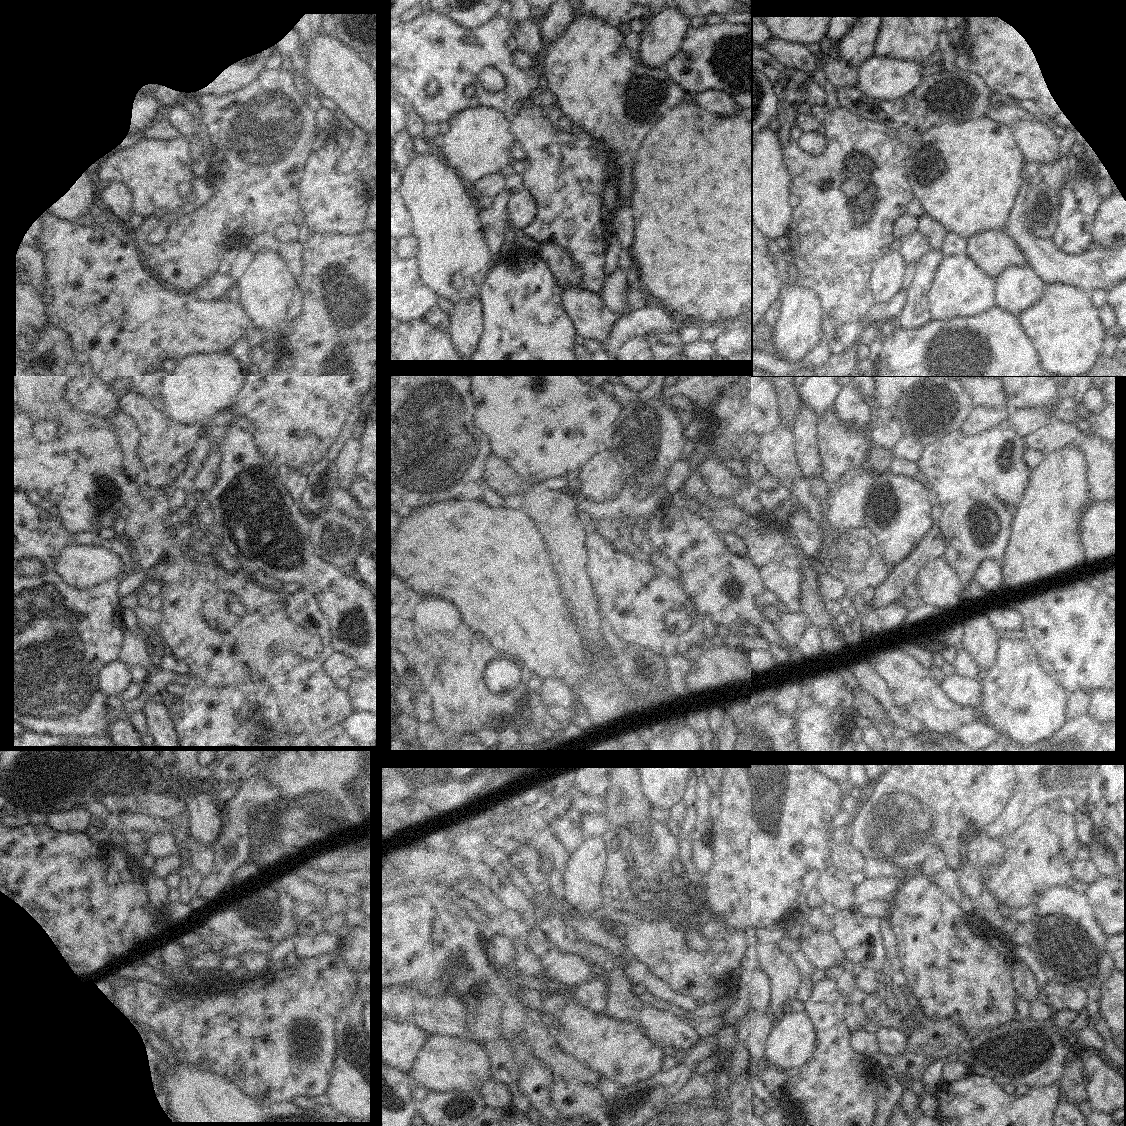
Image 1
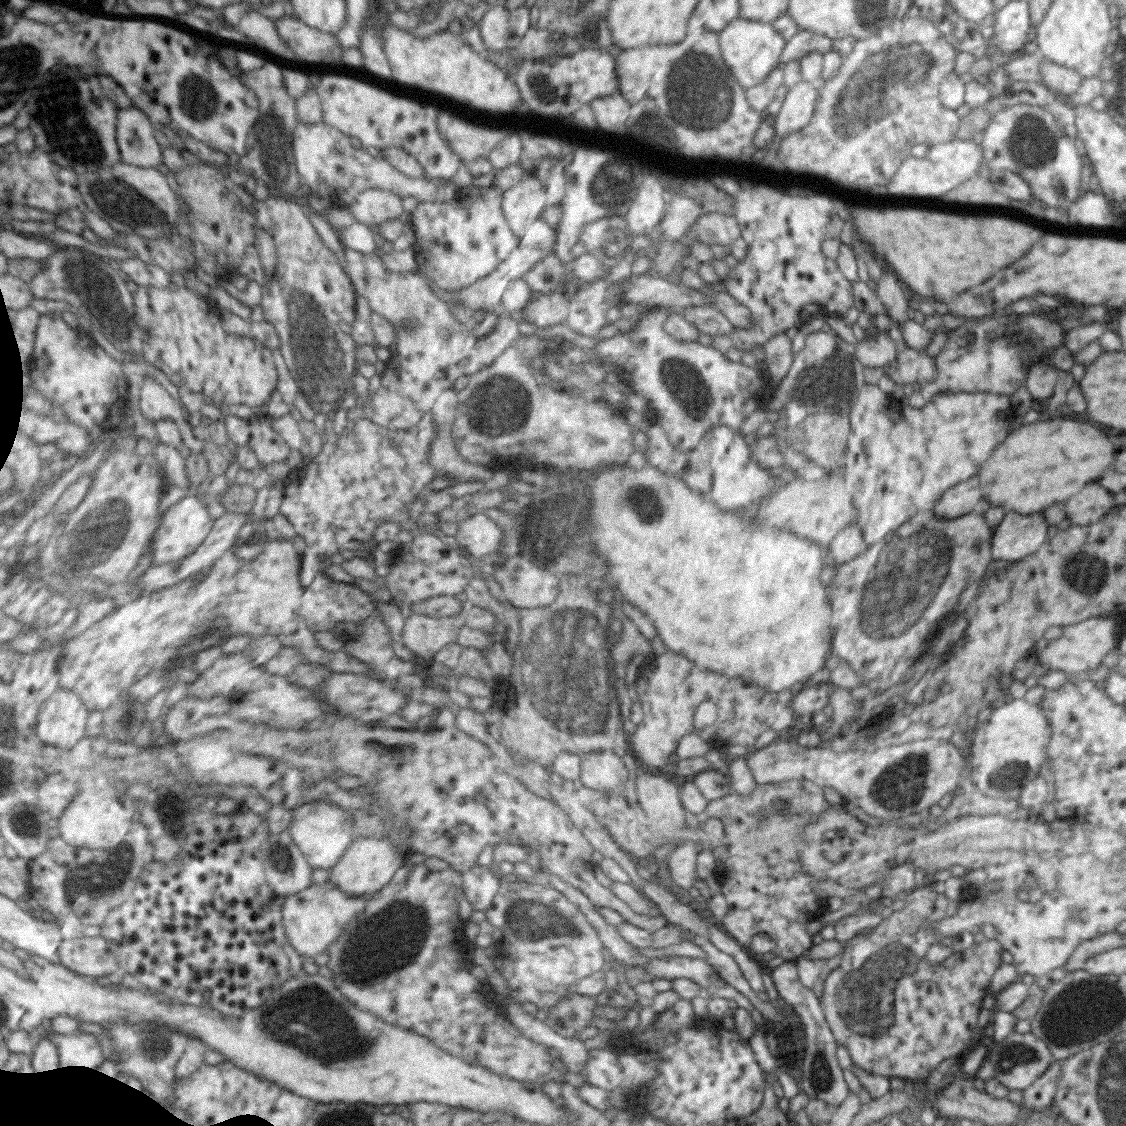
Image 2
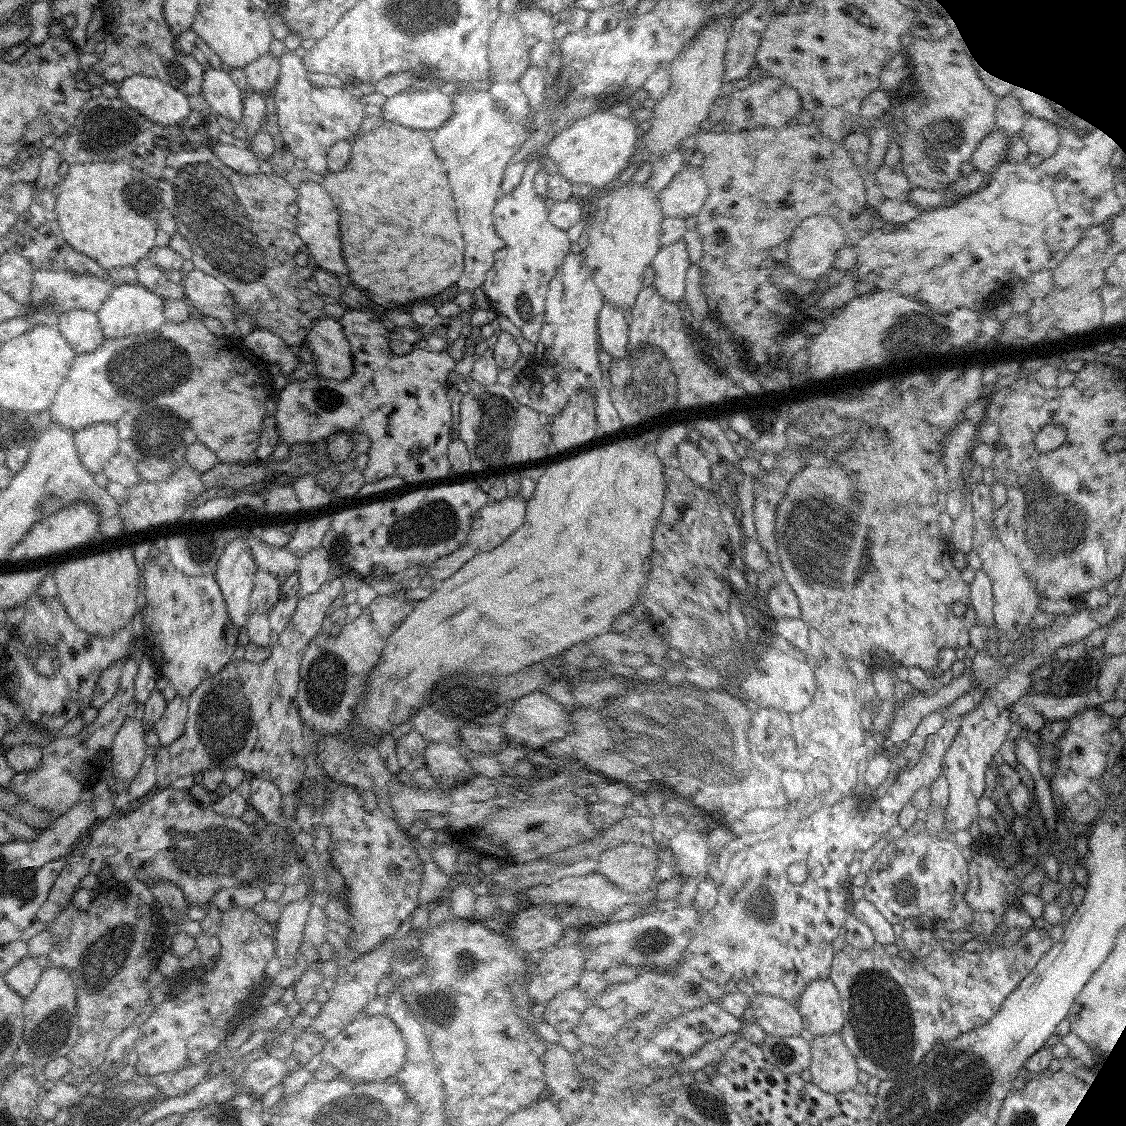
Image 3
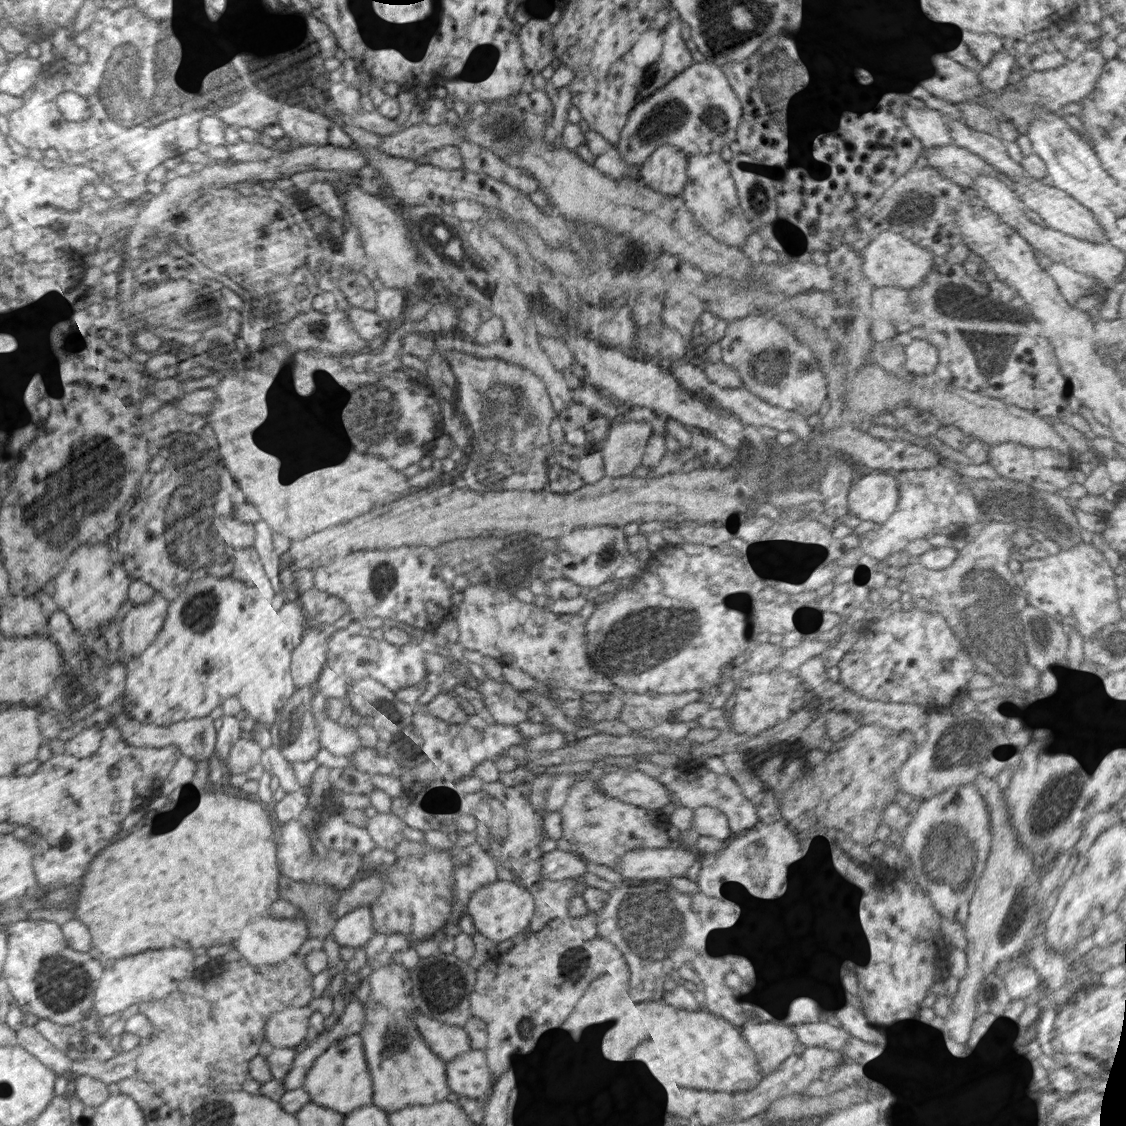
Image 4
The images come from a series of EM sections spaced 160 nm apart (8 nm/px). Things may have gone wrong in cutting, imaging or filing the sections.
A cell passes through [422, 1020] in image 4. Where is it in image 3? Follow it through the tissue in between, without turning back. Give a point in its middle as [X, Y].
[94, 445]

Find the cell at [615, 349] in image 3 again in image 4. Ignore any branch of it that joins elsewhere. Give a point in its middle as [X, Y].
[139, 629]

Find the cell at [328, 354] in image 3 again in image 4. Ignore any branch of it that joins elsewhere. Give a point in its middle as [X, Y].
[269, 942]

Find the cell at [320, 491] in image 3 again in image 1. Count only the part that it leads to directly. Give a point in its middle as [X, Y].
[805, 429]

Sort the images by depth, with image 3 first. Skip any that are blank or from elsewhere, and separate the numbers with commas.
3, 2, 1, 4

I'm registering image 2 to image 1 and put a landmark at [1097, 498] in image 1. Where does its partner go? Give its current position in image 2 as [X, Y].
[496, 78]

